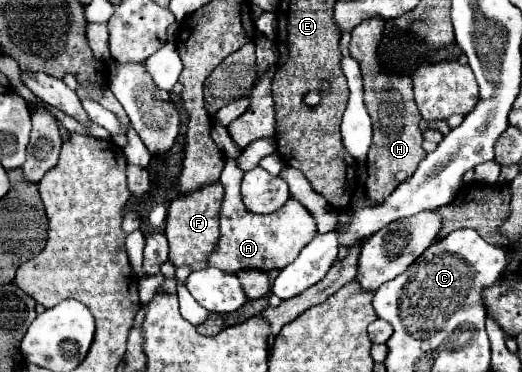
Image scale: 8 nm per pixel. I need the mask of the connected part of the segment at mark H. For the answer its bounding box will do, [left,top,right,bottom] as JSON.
[351,19,425,201]

